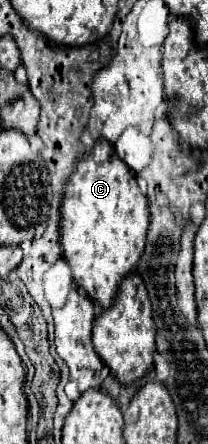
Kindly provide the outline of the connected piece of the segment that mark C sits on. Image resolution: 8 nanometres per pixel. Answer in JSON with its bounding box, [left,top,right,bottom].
[60,140,150,308]

